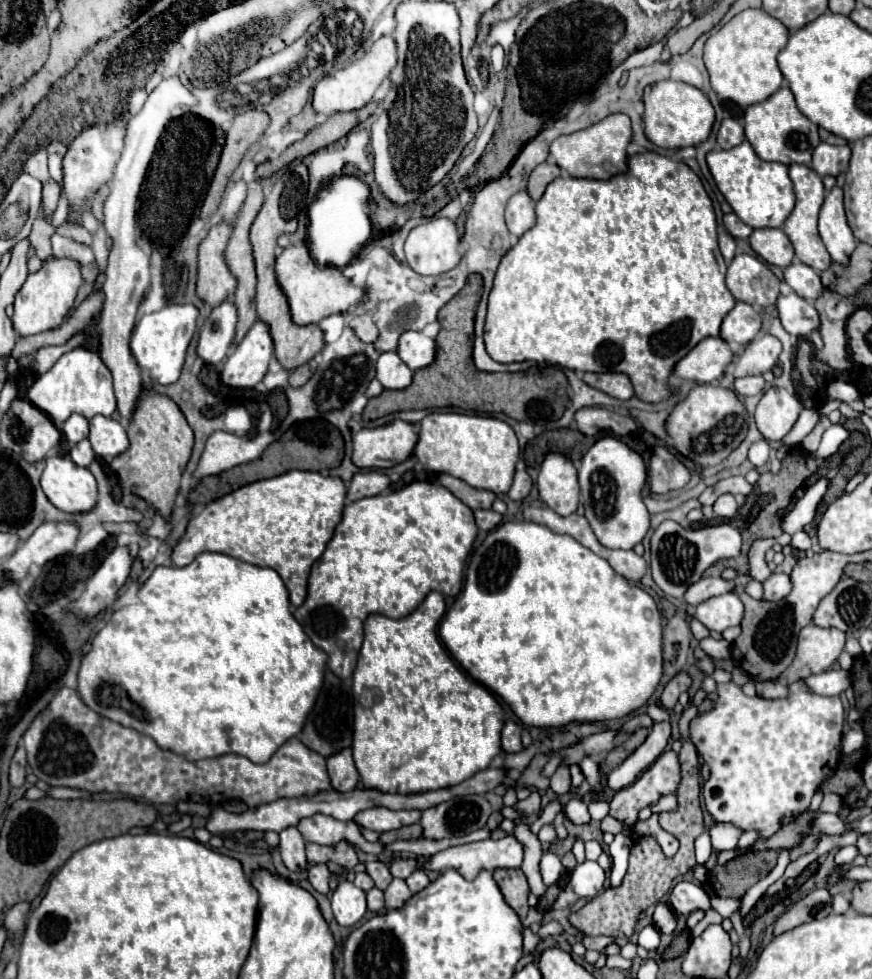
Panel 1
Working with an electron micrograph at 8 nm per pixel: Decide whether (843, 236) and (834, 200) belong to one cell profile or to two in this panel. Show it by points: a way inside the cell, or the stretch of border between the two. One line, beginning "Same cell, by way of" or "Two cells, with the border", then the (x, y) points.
Same cell, by way of (839, 210)

